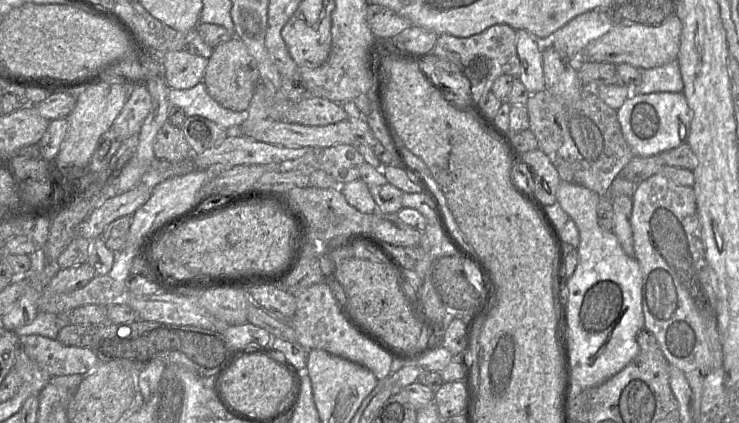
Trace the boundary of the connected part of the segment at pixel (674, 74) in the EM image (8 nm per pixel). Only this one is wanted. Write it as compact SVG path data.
M678 59L665 65L642 70L642 81L631 94L650 94L655 92L683 92L683 80Z

